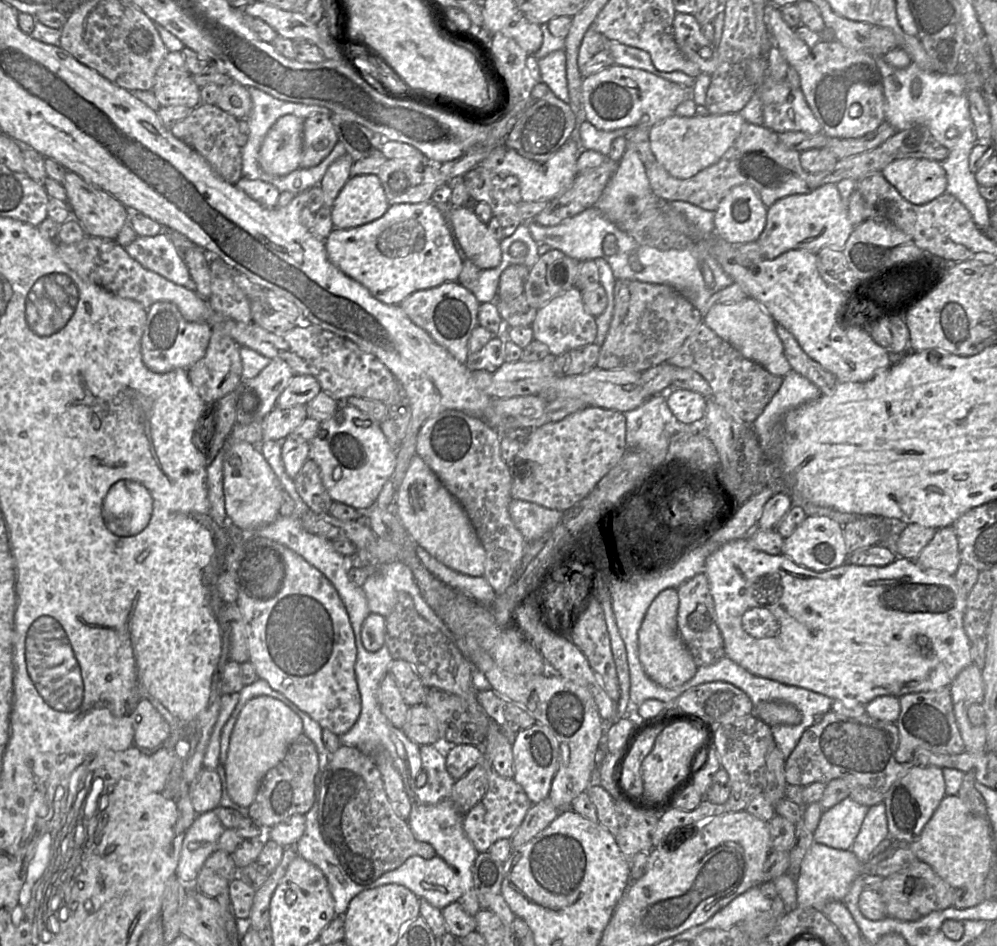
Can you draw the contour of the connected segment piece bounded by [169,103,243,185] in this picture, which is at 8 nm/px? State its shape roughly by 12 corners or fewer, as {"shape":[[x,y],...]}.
{"shape":[[200,103],[171,134],[236,185],[238,120]]}

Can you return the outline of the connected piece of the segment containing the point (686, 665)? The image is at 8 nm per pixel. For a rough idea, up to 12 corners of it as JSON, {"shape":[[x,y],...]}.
{"shape":[[677,589],[661,591],[638,631],[646,675],[673,689],[697,672],[677,629]]}

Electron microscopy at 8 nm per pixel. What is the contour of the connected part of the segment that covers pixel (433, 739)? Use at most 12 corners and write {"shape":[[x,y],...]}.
{"shape":[[424,704],[409,708],[402,730],[418,745],[441,739]]}

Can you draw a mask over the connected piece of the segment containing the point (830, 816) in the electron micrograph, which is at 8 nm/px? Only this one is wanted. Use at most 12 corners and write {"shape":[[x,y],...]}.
{"shape":[[849,797],[823,811],[814,842],[851,850],[868,806]]}

